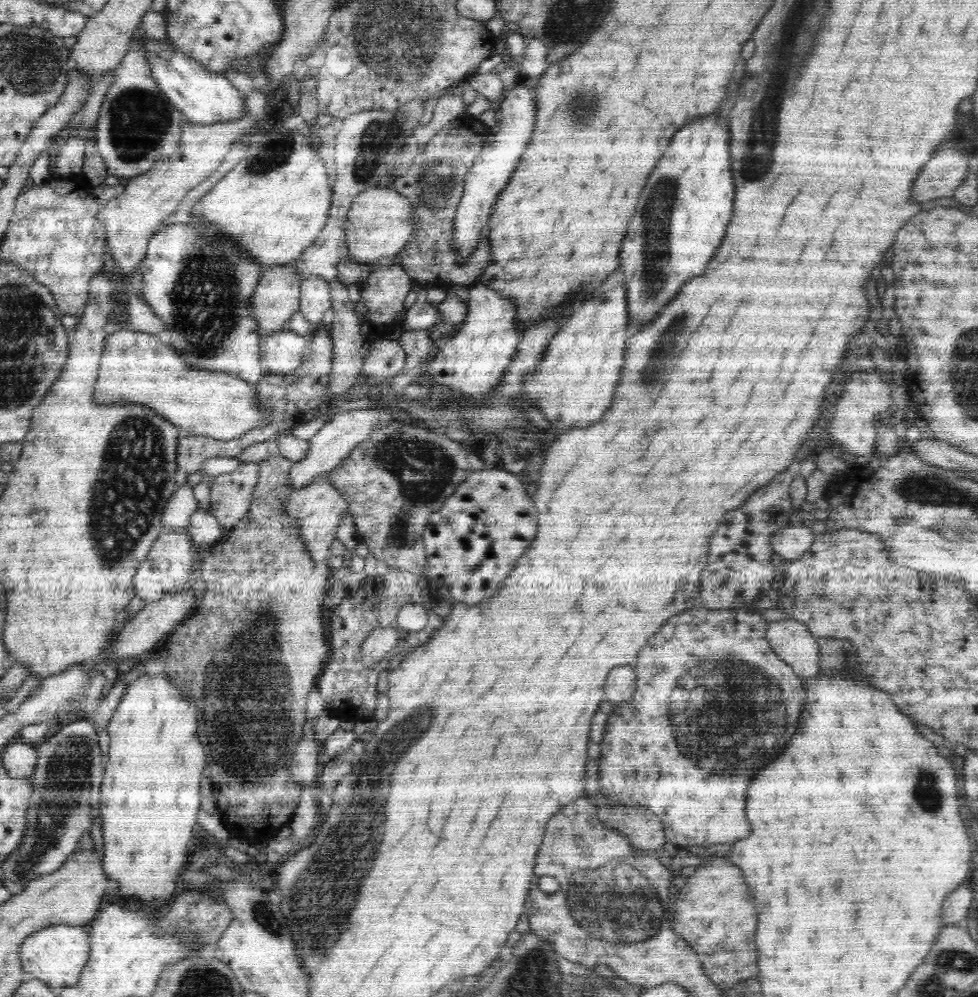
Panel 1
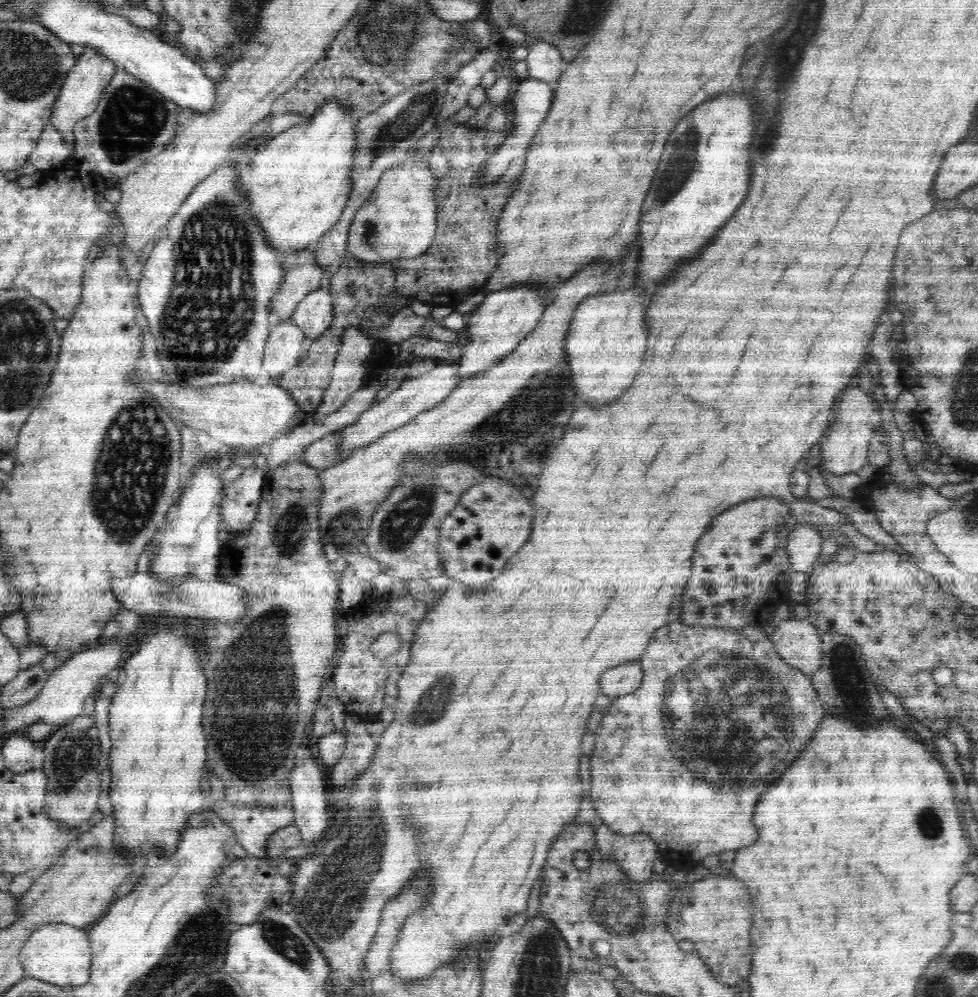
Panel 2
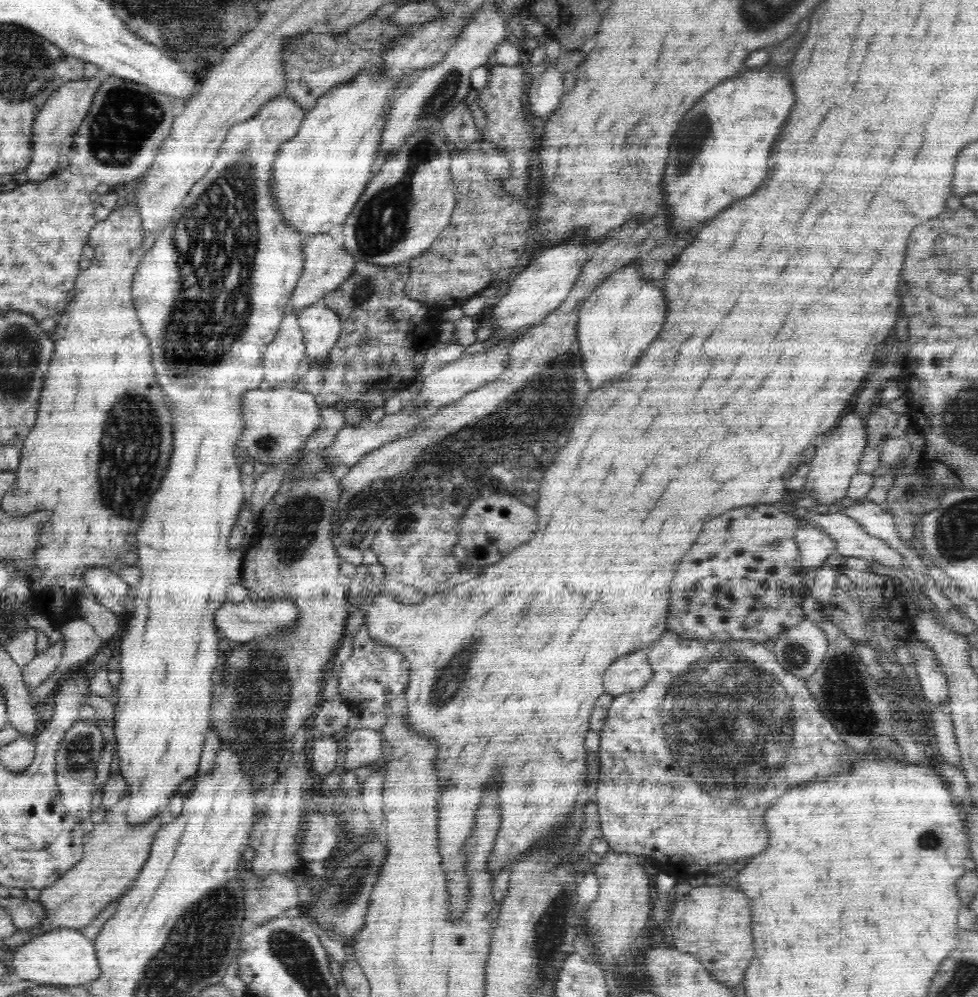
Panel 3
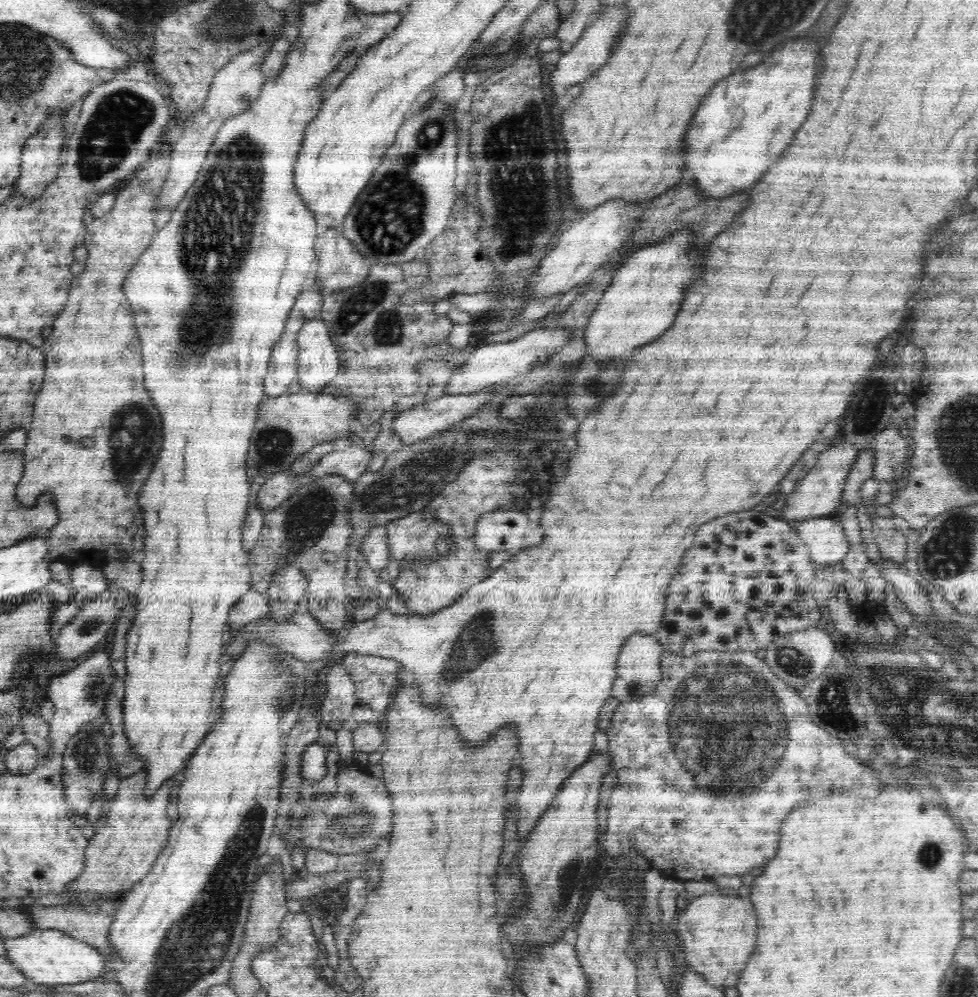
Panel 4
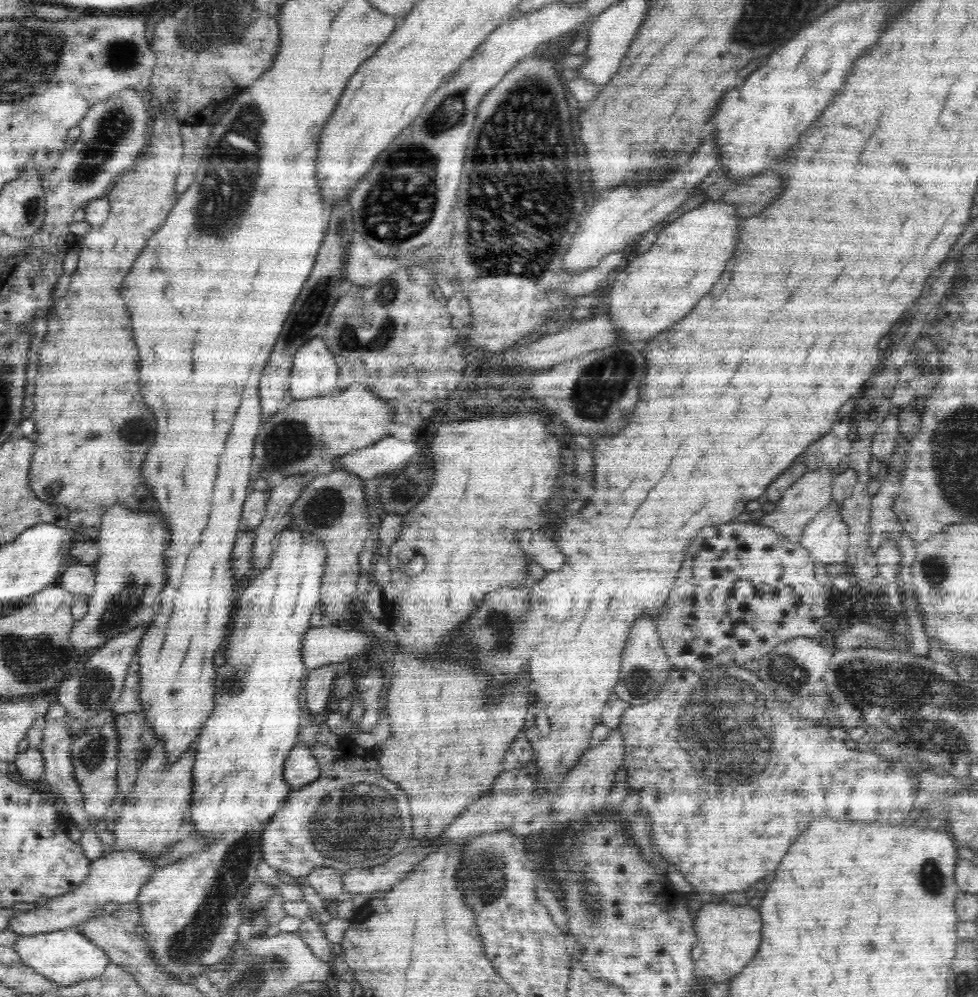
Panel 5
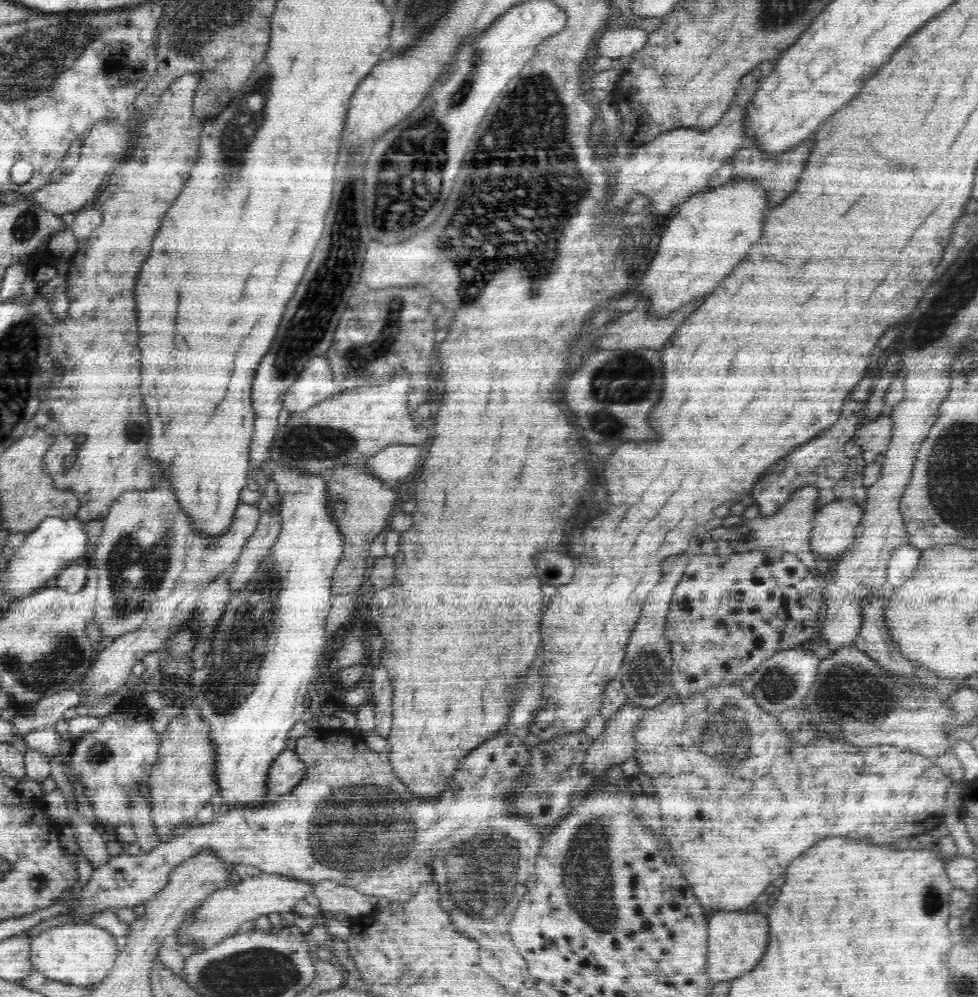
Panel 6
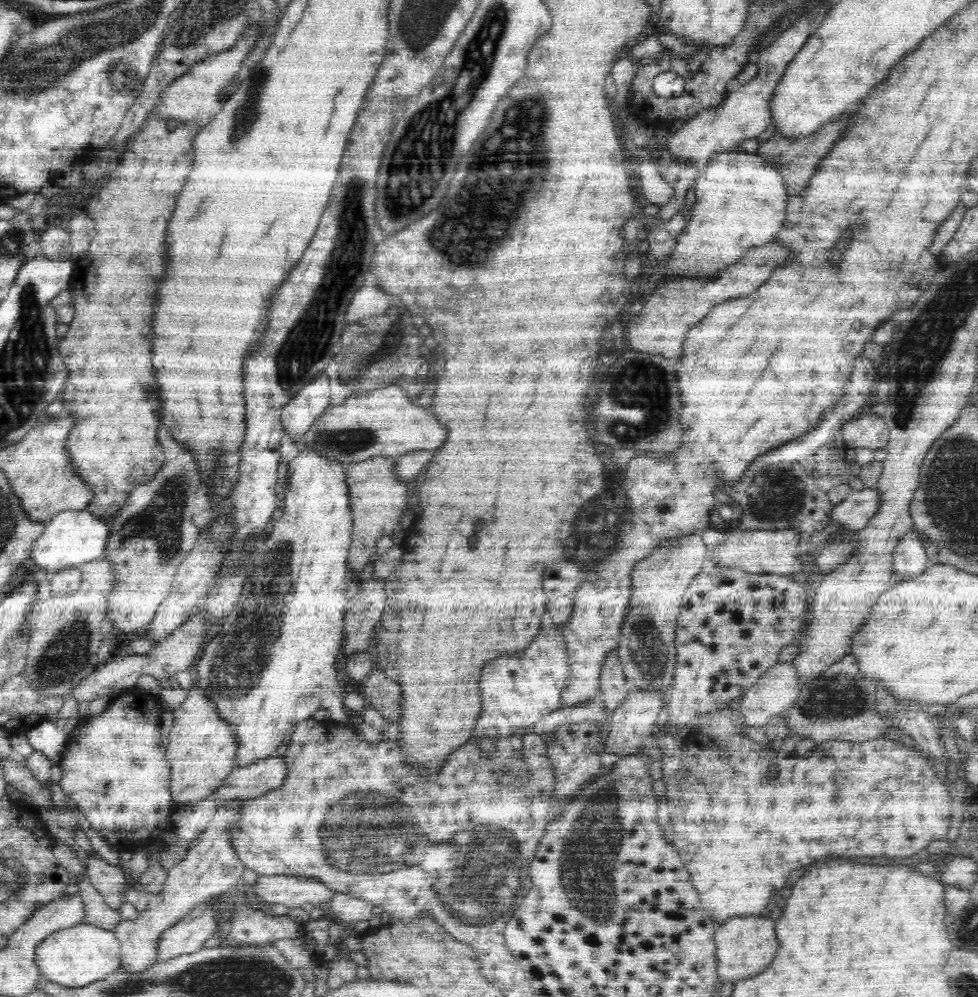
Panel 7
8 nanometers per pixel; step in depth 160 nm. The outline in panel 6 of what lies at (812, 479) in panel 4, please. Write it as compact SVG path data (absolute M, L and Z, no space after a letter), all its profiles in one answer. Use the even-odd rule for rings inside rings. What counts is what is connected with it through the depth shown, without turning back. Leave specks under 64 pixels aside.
M811 484L804 486L804 488L796 490L778 512L774 512L770 516L743 520L741 523L727 528L722 537L736 552L750 552L750 550L762 550L762 548L772 548L772 546L792 554L808 552L811 550L810 538L815 522L815 504L818 500L818 491Z

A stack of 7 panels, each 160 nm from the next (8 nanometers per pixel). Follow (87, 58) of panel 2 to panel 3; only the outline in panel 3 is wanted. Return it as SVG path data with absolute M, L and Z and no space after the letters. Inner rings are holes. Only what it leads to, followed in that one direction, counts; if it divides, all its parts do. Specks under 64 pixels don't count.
M101 72L90 80L84 78L70 80L70 82L66 82L60 88L57 88L41 106L35 116L31 136L32 160L25 170L28 182L48 181L48 178L53 178L53 175L61 168L61 159L70 154L76 131L88 114L92 99L103 80L104 75Z

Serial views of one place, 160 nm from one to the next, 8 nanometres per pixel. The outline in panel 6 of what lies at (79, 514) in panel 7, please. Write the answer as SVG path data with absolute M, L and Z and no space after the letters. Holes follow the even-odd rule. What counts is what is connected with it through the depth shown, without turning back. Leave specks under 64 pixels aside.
M76 516L67 519L45 518L34 530L27 533L22 544L16 548L15 555L9 560L5 568L7 582L3 592L12 596L30 594L36 588L45 586L50 578L56 578L61 570L74 564L74 560L83 557L89 557L88 536L84 523Z

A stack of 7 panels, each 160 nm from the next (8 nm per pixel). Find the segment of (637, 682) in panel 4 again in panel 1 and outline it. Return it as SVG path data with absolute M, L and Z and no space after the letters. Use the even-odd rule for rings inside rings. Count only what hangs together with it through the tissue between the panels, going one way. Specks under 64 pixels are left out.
M618 666L616 670L610 670L606 684L604 684L604 692L606 692L606 700L614 702L615 705L630 702L632 696L636 694L637 672L635 666Z

